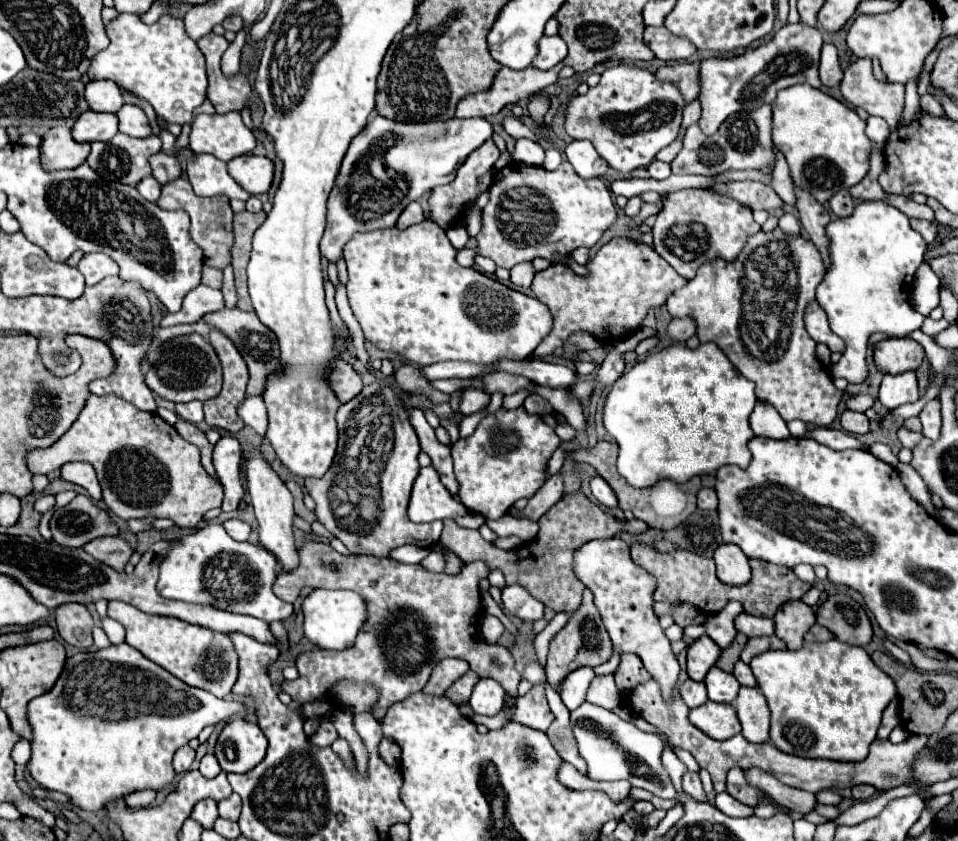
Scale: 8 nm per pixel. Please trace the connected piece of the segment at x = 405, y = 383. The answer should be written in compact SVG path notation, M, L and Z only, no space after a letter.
M402 365L396 373L396 387L400 391L408 391L408 393L422 393L426 397L430 397L434 403L444 403L444 401L450 401L450 395L444 395L440 393L438 389L434 389L430 385L428 379L424 379L424 375L420 375L420 367L416 365Z

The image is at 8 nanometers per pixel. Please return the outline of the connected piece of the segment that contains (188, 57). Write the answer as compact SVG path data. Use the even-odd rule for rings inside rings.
M122 13L108 27L110 45L100 51L88 69L90 79L110 79L124 85L134 95L146 99L168 123L192 119L192 111L206 101L204 55L196 41L188 39L180 19L162 15L154 25L146 25L136 15Z

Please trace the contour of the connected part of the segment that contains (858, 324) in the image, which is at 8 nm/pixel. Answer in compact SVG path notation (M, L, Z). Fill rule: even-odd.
M864 201L856 206L854 213L846 219L836 219L826 227L830 239L830 259L832 267L826 271L822 283L816 289L816 301L828 315L830 329L846 341L846 351L842 359L828 367L828 373L834 379L846 379L848 383L862 383L868 377L866 367L866 343L872 333L882 331L890 337L906 337L908 333L922 327L924 317L912 309L910 291L916 269L924 261L924 253L928 251L926 241L910 227L910 221L904 213L884 202Z

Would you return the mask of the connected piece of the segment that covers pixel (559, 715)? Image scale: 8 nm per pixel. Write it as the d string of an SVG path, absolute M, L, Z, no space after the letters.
M546 685L546 697L548 697L548 703L550 703L550 709L552 713L556 715L554 723L550 725L550 729L546 731L550 743L554 745L554 749L558 751L558 755L572 763L582 775L588 775L588 769L586 769L586 763L584 759L580 757L578 753L578 747L576 747L576 739L574 739L574 733L570 729L570 711L564 707L560 695L550 687Z

